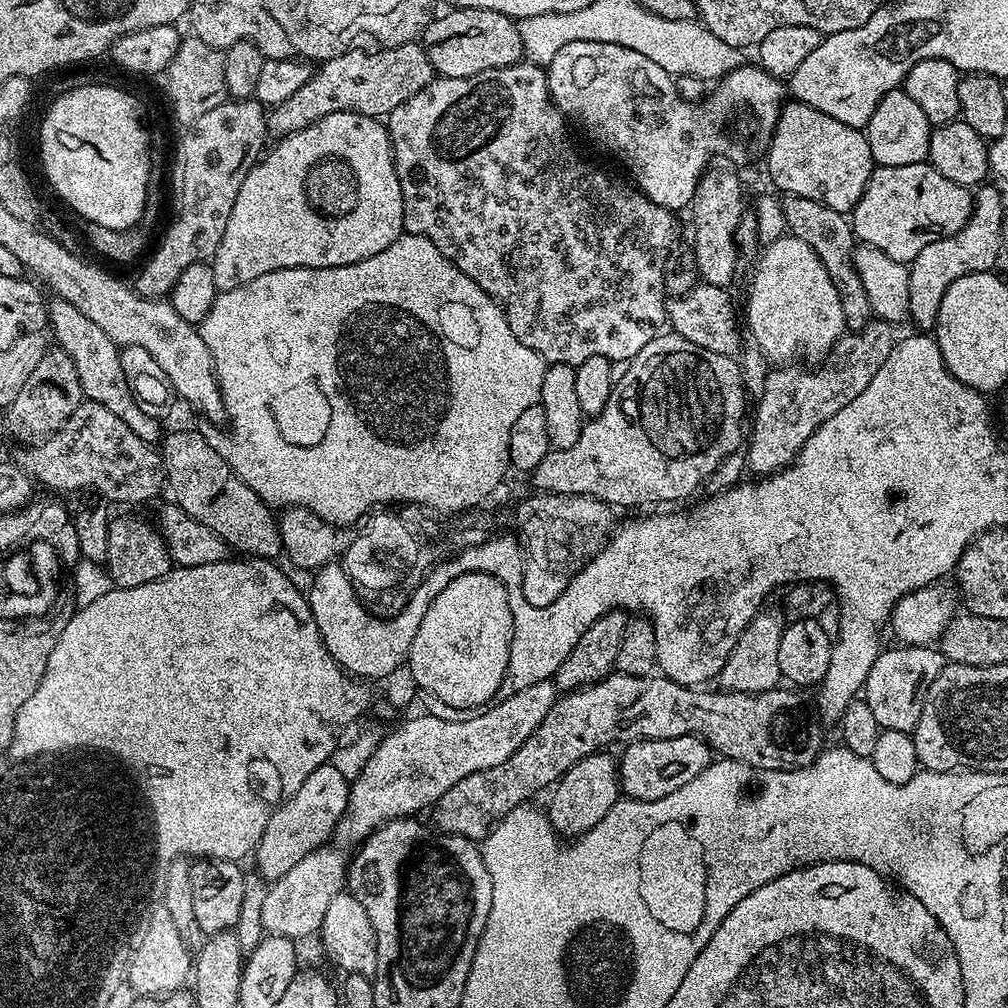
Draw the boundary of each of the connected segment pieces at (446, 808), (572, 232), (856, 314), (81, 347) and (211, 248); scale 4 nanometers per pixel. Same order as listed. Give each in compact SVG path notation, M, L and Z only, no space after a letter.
M616 672L593 684L565 691L554 702L554 706L550 706L550 714L542 718L542 726L538 726L538 730L534 730L534 734L530 734L530 738L526 738L526 742L522 742L522 746L518 746L518 750L514 750L514 754L510 754L506 762L490 770L478 770L478 774L469 774L467 778L462 778L462 782L454 782L454 786L450 786L450 790L446 790L442 798L438 798L430 812L436 819L435 827L449 836L461 836L473 842L483 841L503 816L531 801L528 799L538 795L543 788L551 789L556 781L564 777L566 770L570 770L570 766L574 766L591 752L607 749L607 744L616 744L619 740L631 742L699 736L707 740L721 757L742 762L752 770L761 768L761 773L764 774L808 768L825 747L826 741L820 737L821 725L808 721L808 712L800 701L801 693L791 687L777 686L765 692L703 692L704 690L700 686L679 684L663 674L631 676L625 672Z
M521 62L502 66L498 70L482 70L482 74L470 74L470 78L434 78L414 98L398 106L386 117L388 137L392 143L392 157L402 186L402 206L404 207L404 232L414 236L425 236L448 257L448 263L456 266L456 271L466 274L475 282L489 301L500 305L506 322L514 330L514 338L522 346L530 346L548 364L577 365L586 358L601 356L607 360L634 359L638 350L653 338L661 335L666 324L666 293L662 282L662 266L666 266L666 254L678 243L676 236L677 213L650 202L639 188L627 179L619 180L592 164L587 164L576 153L572 140L568 137L569 121L563 112L557 110L556 103L548 89L548 74L541 65Z
M785 195L782 203L788 232L802 238L814 254L826 266L826 274L830 274L830 282L834 282L834 290L838 290L838 298L842 302L844 326L848 332L861 332L873 319L870 298L866 298L866 286L862 286L862 278L858 278L858 270L854 266L854 254L858 241L852 234L849 217L843 212L830 210L830 206L822 206L822 202L814 202L810 198Z
M52 298L47 301L47 306L50 332L56 335L58 347L70 358L70 362L74 362L85 397L98 402L98 406L106 406L106 410L111 410L122 422L126 422L126 426L130 426L130 430L134 430L142 442L159 445L162 440L161 421L150 418L150 414L145 414L142 406L138 406L130 390L130 382L126 382L126 373L122 371L120 348L116 343L70 302Z
M255 98L246 100L227 99L222 106L214 106L207 114L202 114L193 124L187 125L180 136L180 145L176 148L176 161L170 164L170 184L172 180L172 212L176 220L168 224L164 237L155 245L154 251L143 261L144 269L140 277L134 281L134 288L141 296L164 298L171 293L174 282L182 275L186 266L194 266L201 262L211 261L218 250L218 242L222 242L222 234L226 230L226 222L232 217L234 198L238 198L238 190L242 182L261 159L265 151L264 139L269 139L268 118L265 105Z

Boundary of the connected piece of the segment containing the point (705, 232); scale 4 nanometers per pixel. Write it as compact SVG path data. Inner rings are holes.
M710 166L706 169L690 205L690 212L696 215L692 220L690 243L698 258L698 270L703 283L728 288L735 278L738 261L736 231L744 211L744 188L740 185L739 174L732 168Z

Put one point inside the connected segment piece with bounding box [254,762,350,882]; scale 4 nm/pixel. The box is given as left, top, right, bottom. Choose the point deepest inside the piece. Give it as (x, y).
(306, 821)

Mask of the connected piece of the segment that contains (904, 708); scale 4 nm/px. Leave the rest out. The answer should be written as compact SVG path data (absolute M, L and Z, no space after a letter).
M909 644L895 647L885 647L874 666L870 666L870 674L862 689L862 699L870 706L880 729L889 728L911 734L916 729L924 705L922 698L927 694L934 678L938 678L944 669L946 661L936 646Z

